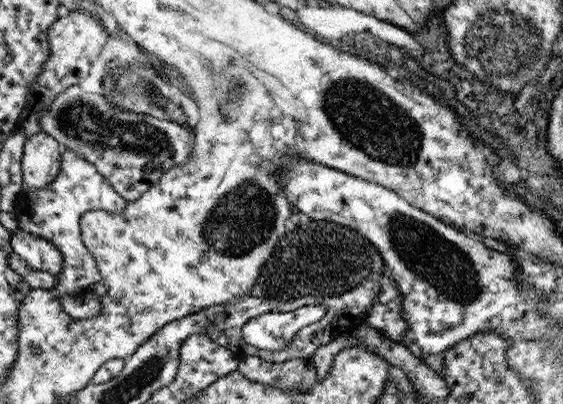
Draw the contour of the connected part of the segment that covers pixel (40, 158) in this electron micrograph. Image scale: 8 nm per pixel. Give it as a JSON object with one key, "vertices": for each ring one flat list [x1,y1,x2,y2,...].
{"vertices":[[44,131,34,133,28,138,21,160,23,186,30,190,50,186,60,174,61,151,59,141]]}

